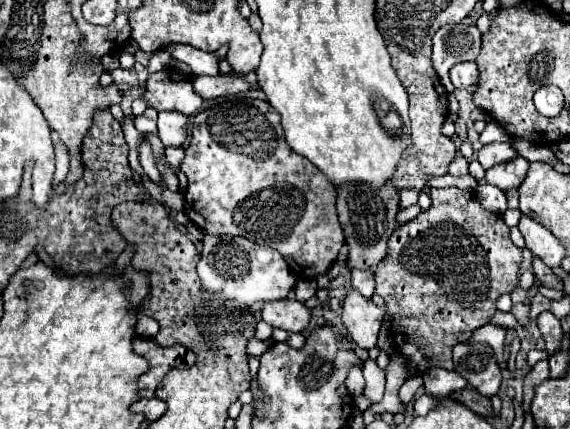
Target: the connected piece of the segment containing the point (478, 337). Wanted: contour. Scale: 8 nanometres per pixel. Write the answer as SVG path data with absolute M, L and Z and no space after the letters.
M491 323L471 331L465 339L461 339L461 343L487 343L487 345L491 345L495 349L497 357L501 357L501 353L503 353L503 341L505 341L505 329L491 325Z

